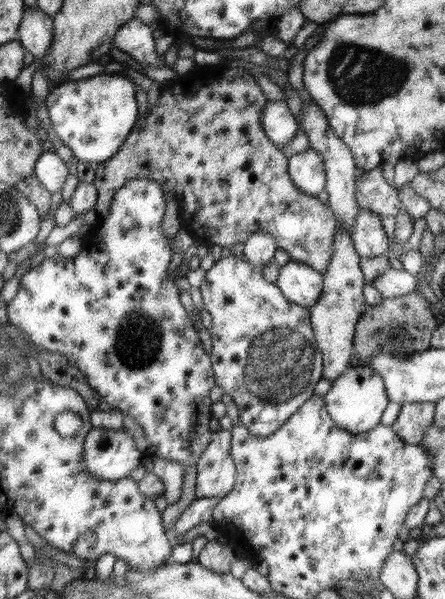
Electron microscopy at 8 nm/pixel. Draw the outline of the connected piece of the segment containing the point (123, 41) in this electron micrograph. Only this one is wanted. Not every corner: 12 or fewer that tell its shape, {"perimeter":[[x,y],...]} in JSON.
{"perimeter":[[135,16],[112,42],[141,65],[164,66],[154,30]]}

